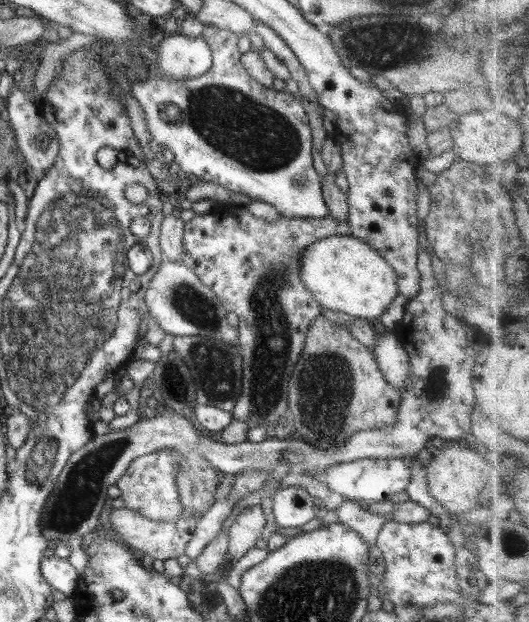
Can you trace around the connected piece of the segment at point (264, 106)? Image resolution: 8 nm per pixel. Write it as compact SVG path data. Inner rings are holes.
M204 25L201 37L211 52L210 68L202 76L189 78L188 80L171 80L170 78L153 80L146 77L141 80L132 77L130 80L131 96L136 99L136 102L138 102L144 112L151 140L156 142L156 146L163 144L166 149L173 153L173 160L179 165L182 172L192 174L192 176L196 176L198 180L204 182L214 182L230 192L240 192L240 194L252 199L254 203L266 203L276 209L283 218L326 218L328 210L322 199L318 174L312 167L310 128L308 127L308 118L302 105L292 97L292 93L286 90L277 91L271 87L264 88L261 84L258 84L257 80L249 78L249 74L246 74L240 62L241 52L238 52L236 48L239 35L229 30L219 29L217 26Z

